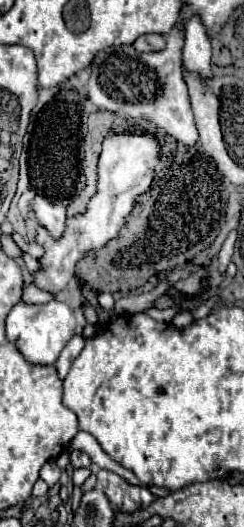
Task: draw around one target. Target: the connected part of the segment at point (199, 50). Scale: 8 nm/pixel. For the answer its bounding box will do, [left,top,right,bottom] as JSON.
[184,16,210,78]

